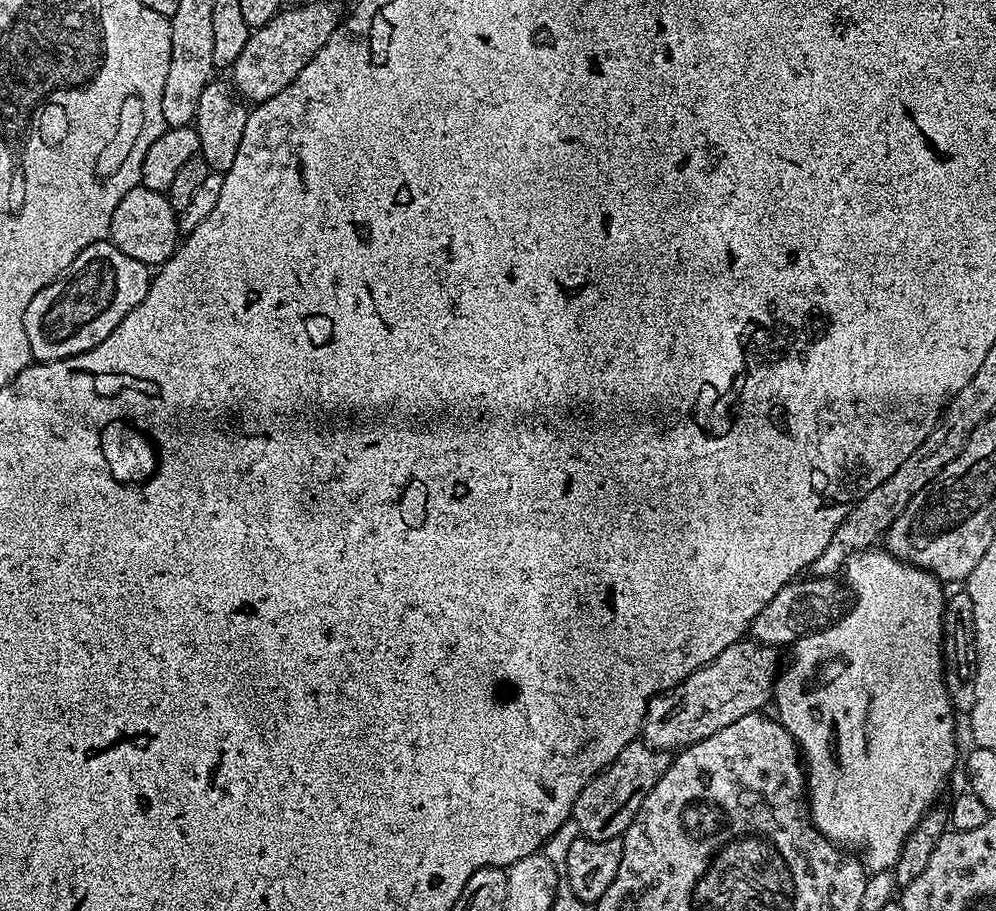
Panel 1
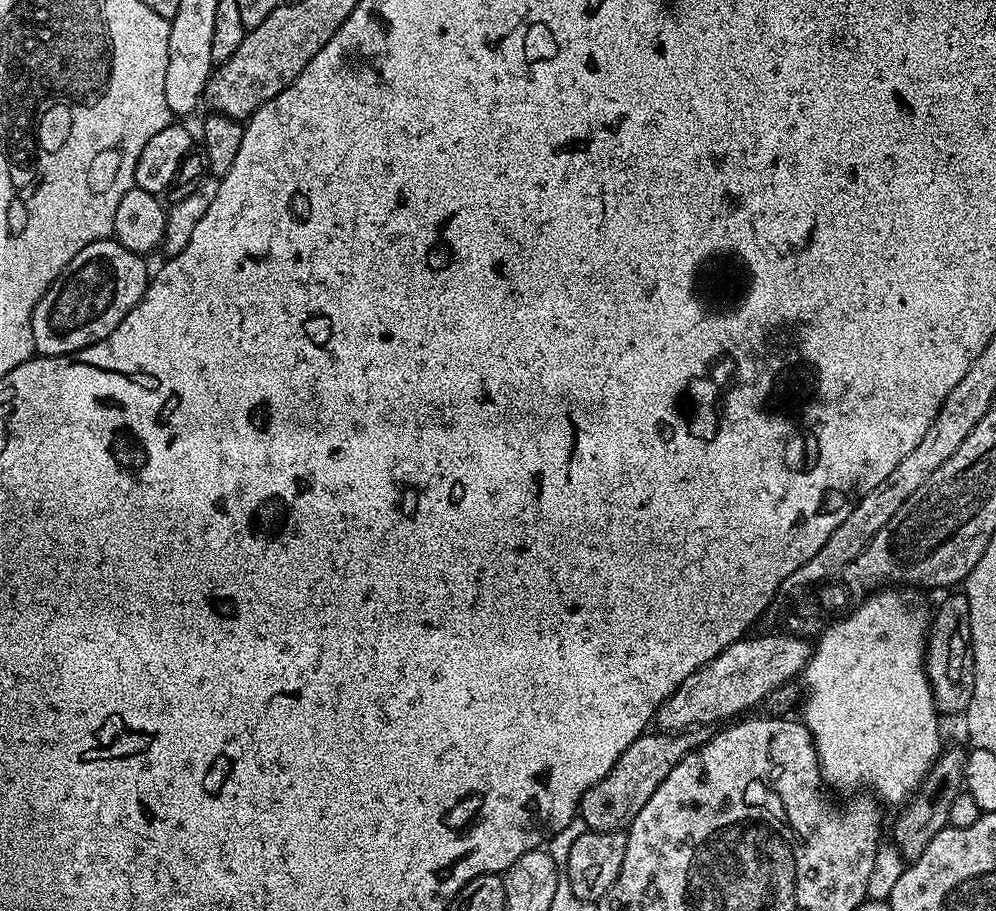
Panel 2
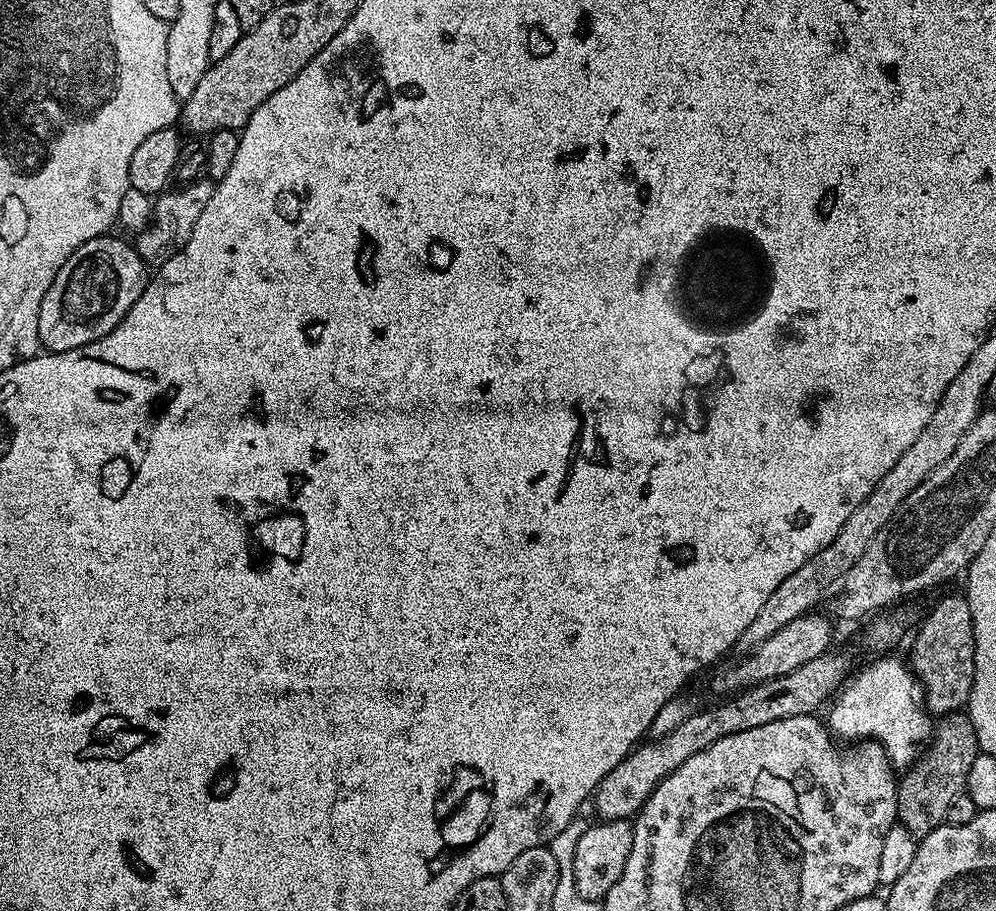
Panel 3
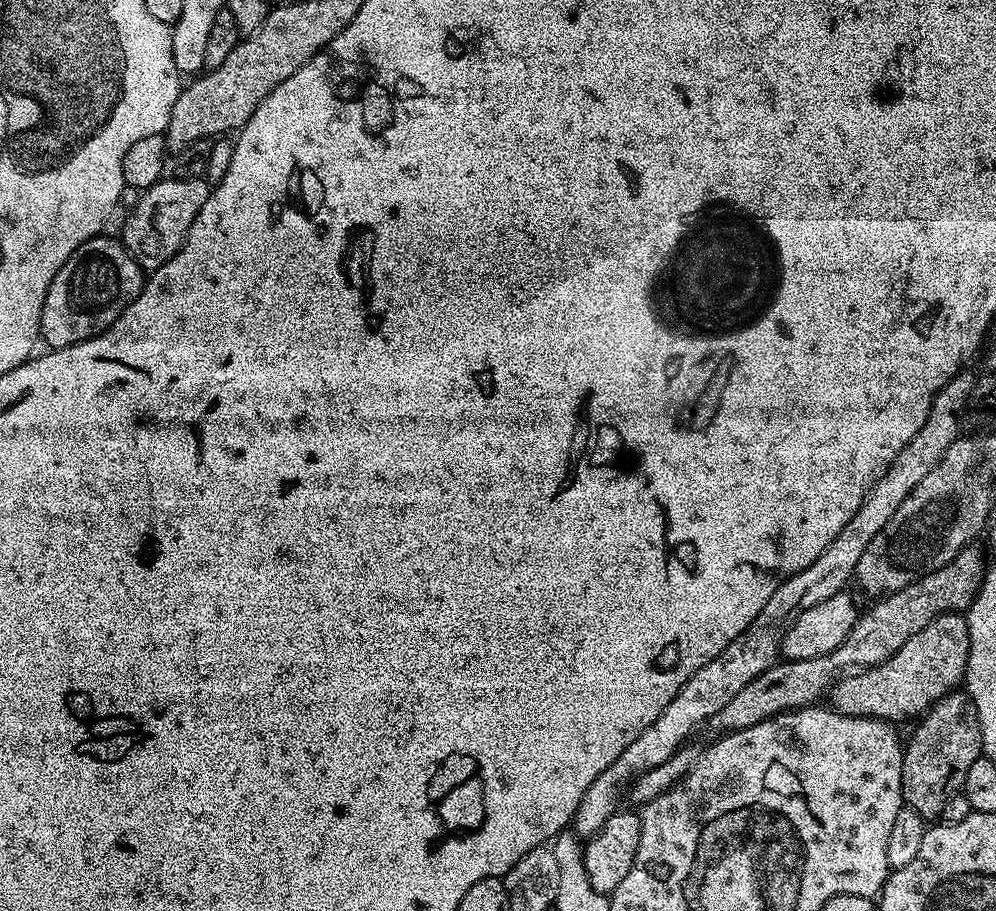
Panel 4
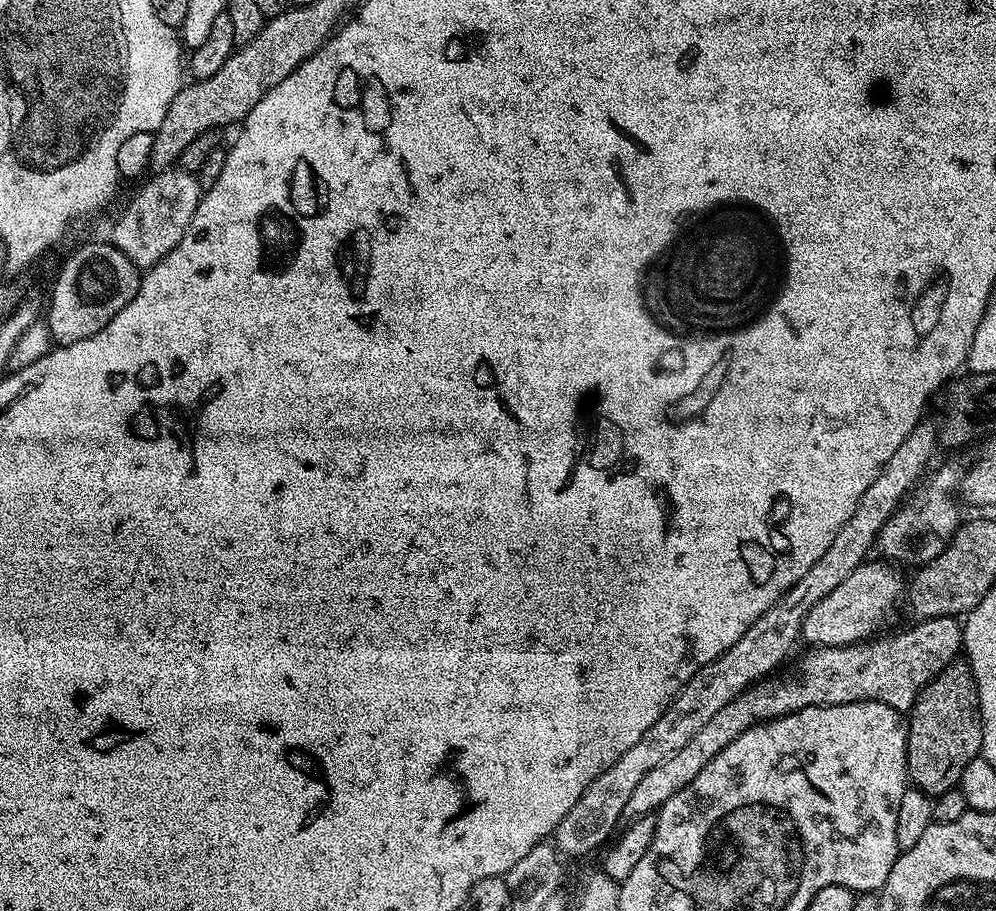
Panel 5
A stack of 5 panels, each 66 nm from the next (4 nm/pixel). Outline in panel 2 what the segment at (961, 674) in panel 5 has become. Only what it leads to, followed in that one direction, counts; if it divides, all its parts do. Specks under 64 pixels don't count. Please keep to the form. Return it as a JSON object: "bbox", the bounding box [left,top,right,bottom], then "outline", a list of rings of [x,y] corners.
{"bbox":[892,748,965,862],"outline":[[[952,748],[941,751],[939,758],[933,762],[932,768],[926,774],[919,788],[912,793],[906,807],[896,816],[892,824],[892,836],[905,861],[911,862],[922,858],[922,852],[930,842],[934,842],[934,834],[948,827],[948,815],[954,798],[962,791],[964,786],[964,757],[965,749]]]}

